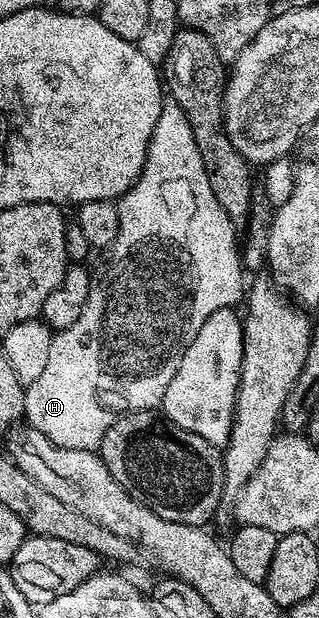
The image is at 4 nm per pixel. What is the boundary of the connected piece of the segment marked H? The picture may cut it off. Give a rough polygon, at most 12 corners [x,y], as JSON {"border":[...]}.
{"border":[[167,100],[102,278],[26,386],[97,450],[243,300],[236,226]]}

